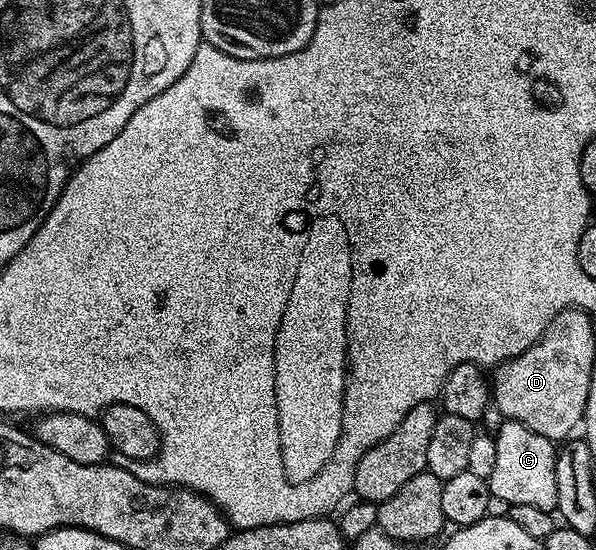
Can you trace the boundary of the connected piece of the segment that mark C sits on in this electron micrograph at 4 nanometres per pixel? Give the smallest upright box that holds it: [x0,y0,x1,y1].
[487,420,559,513]

